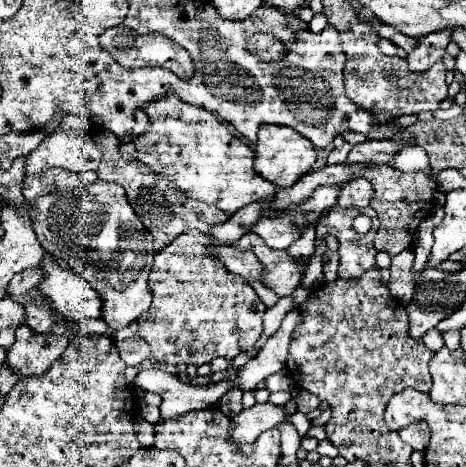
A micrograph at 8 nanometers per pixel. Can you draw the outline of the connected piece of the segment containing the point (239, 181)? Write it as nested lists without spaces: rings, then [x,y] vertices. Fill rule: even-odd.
[[[168,92],[164,98],[148,103],[144,112],[150,118],[148,130],[134,142],[122,144],[122,152],[128,152],[132,158],[152,166],[154,172],[170,178],[172,184],[184,190],[186,196],[214,204],[226,214],[234,214],[242,206],[256,200],[268,206],[274,198],[276,186],[266,182],[254,170],[252,146],[234,136],[226,122],[218,122],[200,106],[182,102],[176,92]],[[196,128],[204,128],[204,134],[198,136]]]

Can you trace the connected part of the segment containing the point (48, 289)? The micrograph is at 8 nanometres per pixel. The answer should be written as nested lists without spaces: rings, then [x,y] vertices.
[[[50,254],[42,260],[42,268],[46,270],[46,280],[40,284],[40,290],[60,316],[78,324],[102,318],[102,298],[98,298],[98,292],[90,288],[86,280],[78,278],[72,268],[60,268]]]

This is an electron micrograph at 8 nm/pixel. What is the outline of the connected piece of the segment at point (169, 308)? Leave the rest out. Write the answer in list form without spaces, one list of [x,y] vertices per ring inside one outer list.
[[[156,252],[148,286],[154,300],[150,310],[138,318],[138,334],[150,346],[156,362],[204,364],[216,356],[230,360],[248,352],[262,336],[264,302],[250,284],[230,274],[210,254]]]

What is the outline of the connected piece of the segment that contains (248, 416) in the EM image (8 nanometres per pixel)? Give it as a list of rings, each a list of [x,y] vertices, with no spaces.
[[[272,402],[254,404],[252,408],[242,410],[232,418],[230,438],[234,442],[254,442],[254,438],[270,428],[276,428],[288,416],[290,414],[286,412],[286,406],[276,406]]]

